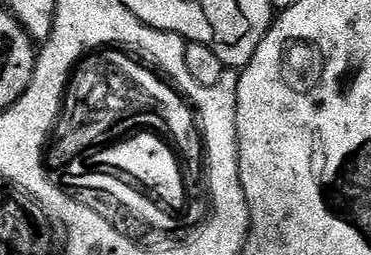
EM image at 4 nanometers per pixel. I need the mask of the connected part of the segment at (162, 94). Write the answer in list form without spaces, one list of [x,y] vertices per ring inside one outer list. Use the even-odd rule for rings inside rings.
[[[109,48],[104,52],[93,52],[77,63],[65,88],[65,101],[61,103],[61,117],[57,119],[55,133],[47,150],[47,166],[50,171],[64,171],[68,163],[79,160],[85,164],[81,170],[89,170],[89,174],[97,170],[101,174],[101,166],[115,166],[113,174],[121,174],[121,178],[133,178],[133,190],[155,190],[159,194],[159,186],[151,182],[151,174],[137,174],[137,165],[125,162],[109,162],[105,150],[111,151],[121,146],[119,136],[125,138],[125,130],[133,126],[133,134],[137,138],[153,138],[153,142],[161,142],[165,138],[167,146],[191,146],[191,134],[183,134],[183,126],[195,121],[194,111],[184,97],[168,81],[160,82],[152,69],[144,70],[137,62],[128,58],[128,53],[117,48]]]

